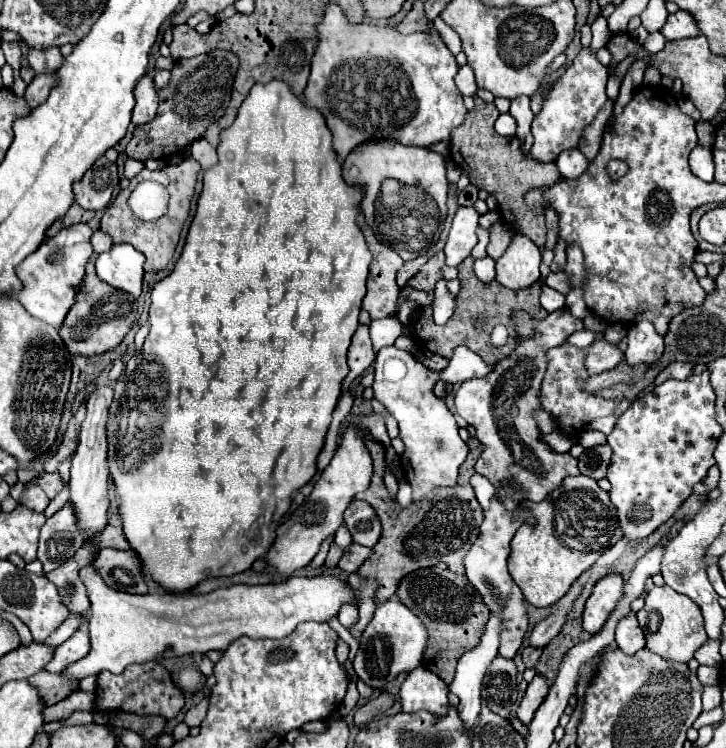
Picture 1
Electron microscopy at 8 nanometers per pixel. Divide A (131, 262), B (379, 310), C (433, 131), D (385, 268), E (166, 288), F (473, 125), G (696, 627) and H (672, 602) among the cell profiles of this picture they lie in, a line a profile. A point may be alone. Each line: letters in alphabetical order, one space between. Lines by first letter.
A
B D
C
E
F
G H

